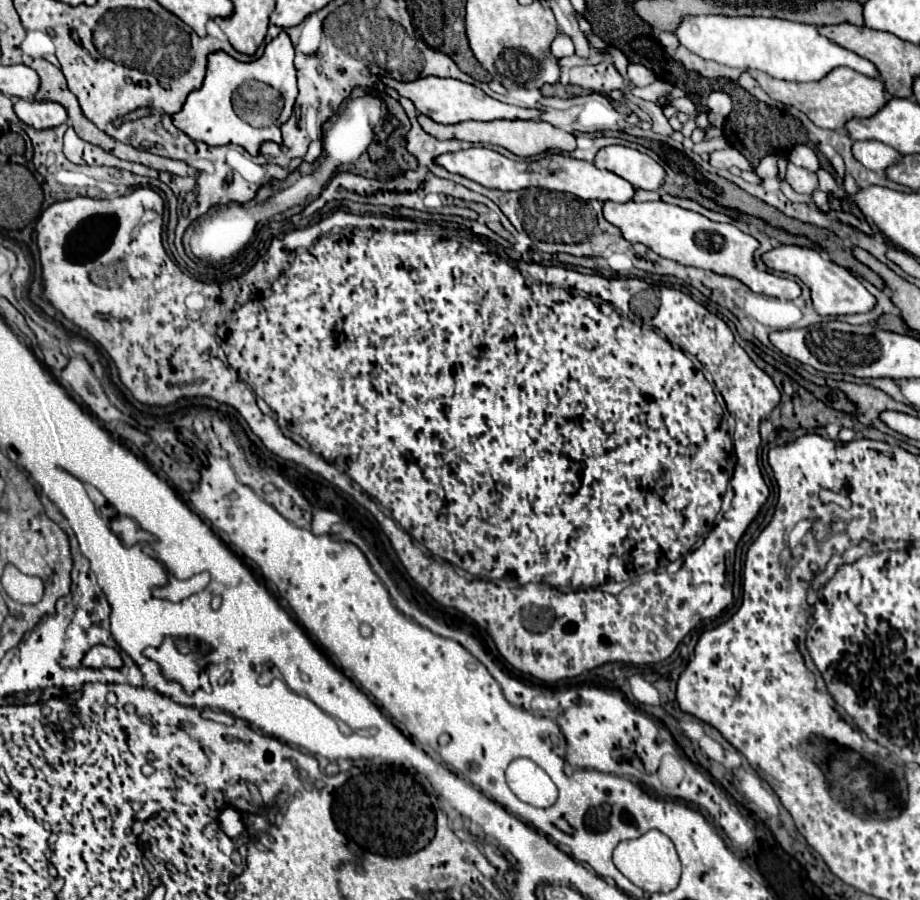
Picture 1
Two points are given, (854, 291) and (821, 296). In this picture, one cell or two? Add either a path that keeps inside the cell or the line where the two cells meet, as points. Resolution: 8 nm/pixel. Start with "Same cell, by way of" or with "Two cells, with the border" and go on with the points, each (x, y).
Same cell, by way of (837, 291)

